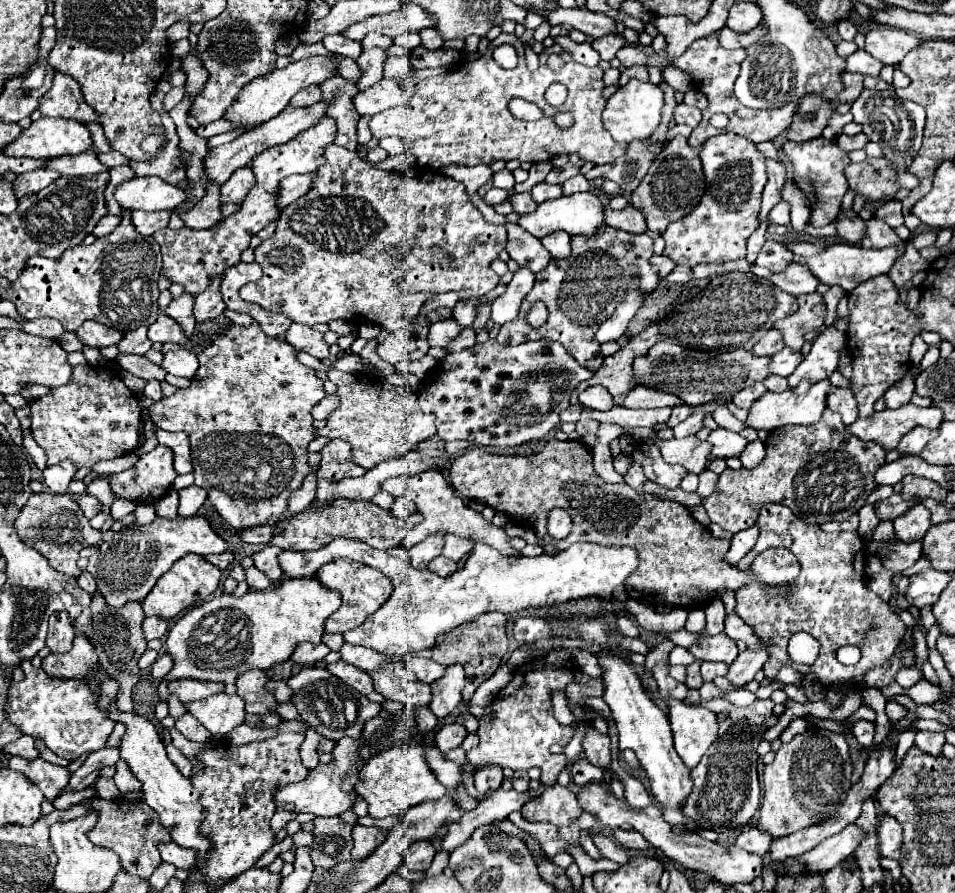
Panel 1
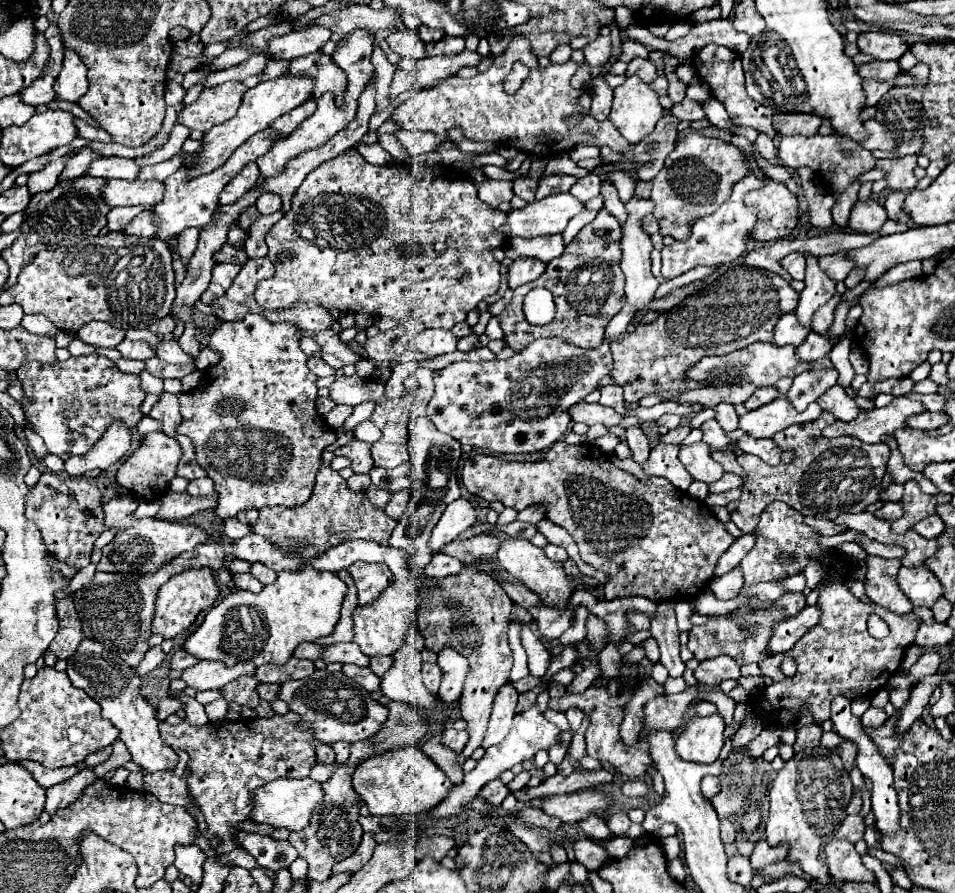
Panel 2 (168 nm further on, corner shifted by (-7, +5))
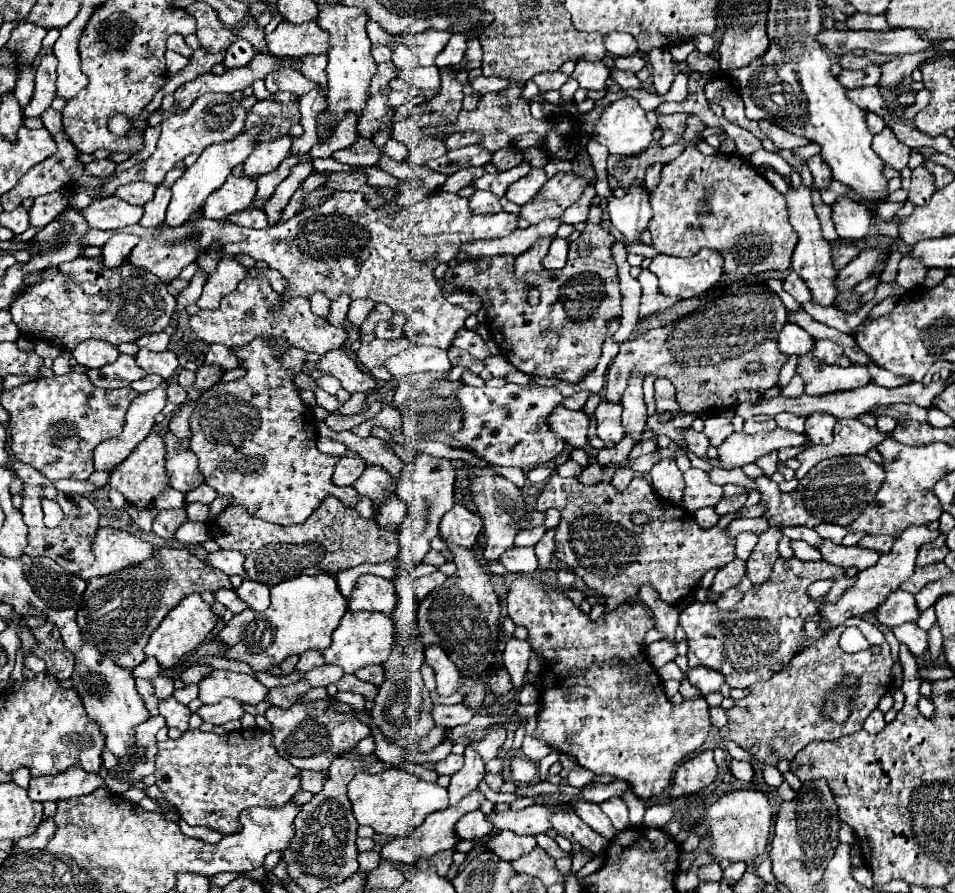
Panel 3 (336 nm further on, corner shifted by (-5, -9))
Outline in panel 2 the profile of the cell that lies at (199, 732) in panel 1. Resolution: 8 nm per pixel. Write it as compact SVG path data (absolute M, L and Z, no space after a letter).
M180 693L180 695L176 695L176 697L180 697L180 699L186 701L186 709L184 709L184 711L186 711L186 721L188 721L188 723L192 723L192 725L196 725L196 727L208 723L208 715L206 715L206 711L204 711L204 705L200 705L196 699L192 699L192 697L184 695L184 693Z

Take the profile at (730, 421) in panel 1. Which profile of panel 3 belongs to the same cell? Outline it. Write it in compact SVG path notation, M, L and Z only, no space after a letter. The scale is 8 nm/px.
M714 415L714 417L708 417L704 421L704 433L706 437L710 439L710 445L712 447L718 447L730 433L732 433L732 423L730 419L726 417L720 417L720 415Z

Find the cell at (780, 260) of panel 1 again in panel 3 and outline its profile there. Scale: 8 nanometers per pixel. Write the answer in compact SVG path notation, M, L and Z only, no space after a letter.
M794 271L786 277L786 281L784 281L784 291L788 291L800 305L804 305L806 301L812 299L810 289L806 287L806 283L804 283L798 275L794 275Z

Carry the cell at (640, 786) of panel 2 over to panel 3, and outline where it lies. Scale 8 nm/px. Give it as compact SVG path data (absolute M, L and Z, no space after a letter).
M614 797L614 799L608 799L600 805L600 809L610 817L610 821L614 823L614 827L618 831L630 827L630 821L628 821L628 807L624 805L624 801L620 797Z

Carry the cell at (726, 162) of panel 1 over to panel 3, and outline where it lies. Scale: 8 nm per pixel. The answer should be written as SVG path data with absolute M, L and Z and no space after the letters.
M700 249L694 257L678 261L676 257L656 255L650 271L660 279L660 291L680 299L696 297L708 291L722 275L722 255Z

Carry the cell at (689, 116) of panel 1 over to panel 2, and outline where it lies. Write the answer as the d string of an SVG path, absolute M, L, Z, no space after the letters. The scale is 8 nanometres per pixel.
M684 99L680 103L676 103L672 107L672 115L680 121L698 121L698 119L704 119L706 113L704 109L700 107L698 101L692 101L692 99Z

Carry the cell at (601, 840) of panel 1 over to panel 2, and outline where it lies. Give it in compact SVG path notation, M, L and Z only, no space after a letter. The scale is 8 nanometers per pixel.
M588 817L584 821L580 821L580 829L588 835L588 837L594 837L594 839L600 839L600 841L608 841L610 839L610 829L608 825L604 825L604 819L602 817Z

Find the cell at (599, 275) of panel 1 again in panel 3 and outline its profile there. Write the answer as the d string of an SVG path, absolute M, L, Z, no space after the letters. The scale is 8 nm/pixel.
M592 205L584 231L570 243L566 265L558 271L542 269L540 275L530 275L530 285L540 291L540 303L536 307L530 307L526 301L528 283L514 279L512 255L468 259L456 267L448 267L444 273L444 279L458 289L482 297L490 335L496 341L500 355L518 371L532 377L556 377L566 383L578 383L596 369L600 347L606 339L606 323L622 313L622 295L612 255L616 239L610 229L600 227L602 221L604 213L600 205Z

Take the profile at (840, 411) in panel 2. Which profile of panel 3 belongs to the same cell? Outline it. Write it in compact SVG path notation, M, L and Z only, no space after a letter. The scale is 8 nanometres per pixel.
M814 413L806 419L806 437L814 445L828 445L832 441L832 429L836 419L826 413Z

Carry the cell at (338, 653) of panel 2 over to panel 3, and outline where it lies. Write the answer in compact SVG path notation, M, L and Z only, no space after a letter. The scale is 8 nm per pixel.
M320 665L304 675L304 679L310 683L310 687L326 687L330 683L336 683L344 671L336 665Z

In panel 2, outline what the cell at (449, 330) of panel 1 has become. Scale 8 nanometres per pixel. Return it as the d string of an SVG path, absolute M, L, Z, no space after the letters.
M426 329L408 343L408 349L424 351L430 357L436 357L456 351L456 341L458 337L450 329Z

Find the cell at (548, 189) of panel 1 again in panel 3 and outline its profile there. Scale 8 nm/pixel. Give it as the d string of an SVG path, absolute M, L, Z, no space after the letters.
M560 171L544 183L542 191L538 191L530 203L520 207L518 215L530 223L562 217L562 213L582 195L586 185L588 181L584 177Z

